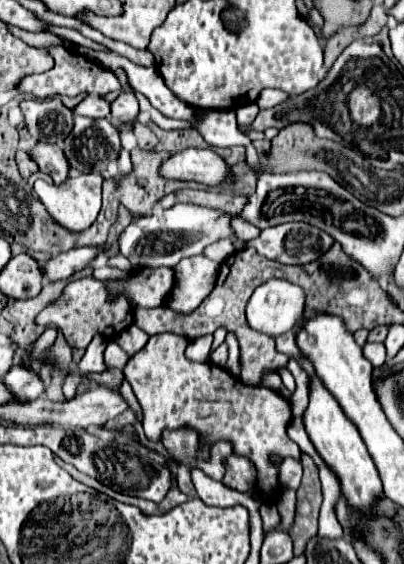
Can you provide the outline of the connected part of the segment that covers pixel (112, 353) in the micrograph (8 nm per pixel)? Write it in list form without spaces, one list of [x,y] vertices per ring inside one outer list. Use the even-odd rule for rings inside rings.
[[[108,343],[106,351],[104,351],[104,361],[106,361],[108,367],[122,370],[128,359],[129,356],[122,350],[118,343]]]

